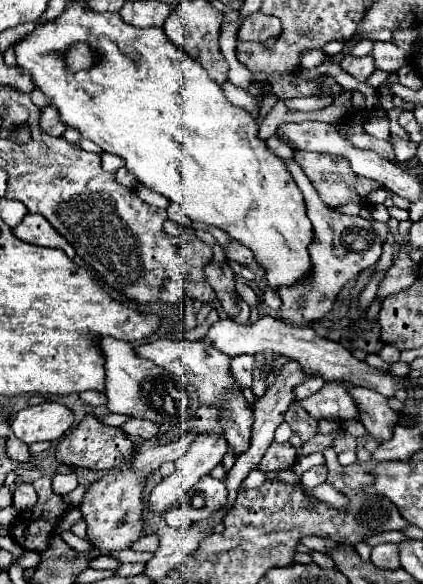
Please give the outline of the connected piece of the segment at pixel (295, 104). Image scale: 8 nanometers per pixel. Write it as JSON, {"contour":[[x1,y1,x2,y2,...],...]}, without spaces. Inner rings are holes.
{"contour":[[304,97,304,98,287,98,284,100,286,106,292,110,298,111,315,111,334,104,332,97]]}

